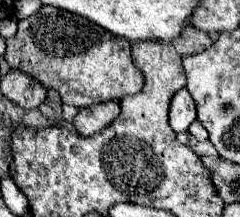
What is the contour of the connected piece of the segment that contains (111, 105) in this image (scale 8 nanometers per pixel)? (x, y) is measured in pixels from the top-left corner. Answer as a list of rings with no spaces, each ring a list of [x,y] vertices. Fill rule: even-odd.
[[[109,100],[79,110],[79,114],[73,120],[73,126],[81,136],[91,136],[101,132],[105,126],[109,126],[117,116],[119,116],[119,102]]]

